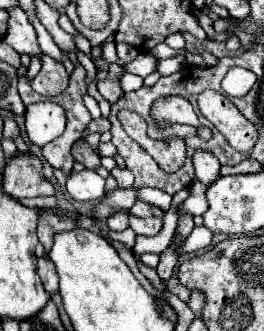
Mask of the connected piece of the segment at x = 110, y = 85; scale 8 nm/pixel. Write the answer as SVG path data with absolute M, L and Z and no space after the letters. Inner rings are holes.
M109 64L109 72L103 80L97 82L97 90L101 92L101 96L105 100L109 100L111 104L117 102L121 96L123 96L123 88L121 88L121 78L123 78L123 68L121 66L115 66L115 64Z

